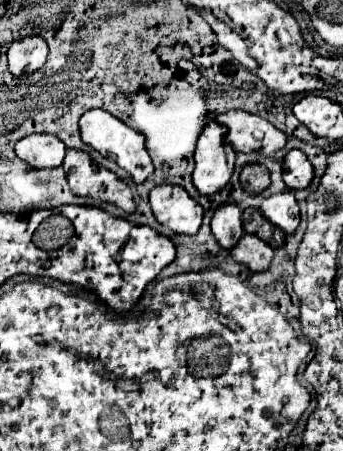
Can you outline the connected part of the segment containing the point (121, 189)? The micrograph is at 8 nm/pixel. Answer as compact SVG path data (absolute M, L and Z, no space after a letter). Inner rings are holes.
M67 150L63 160L67 180L77 196L89 196L103 202L113 202L125 212L135 210L131 188L111 170L95 164L87 152Z

